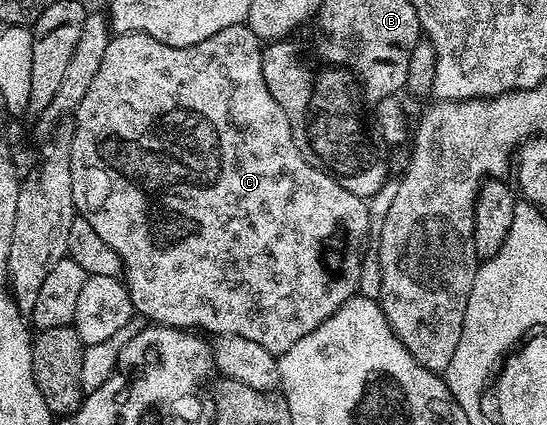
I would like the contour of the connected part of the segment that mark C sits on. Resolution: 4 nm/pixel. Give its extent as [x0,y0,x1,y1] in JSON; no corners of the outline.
[68,24,369,354]

